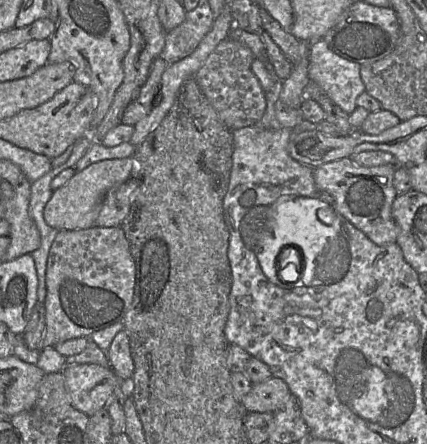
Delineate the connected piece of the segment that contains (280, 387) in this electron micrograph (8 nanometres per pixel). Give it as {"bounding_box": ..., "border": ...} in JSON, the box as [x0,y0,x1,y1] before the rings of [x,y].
{"bounding_box":[241,377,290,413],"border":[[[273,377],[253,384],[252,389],[241,399],[246,412],[275,413],[290,397],[290,390],[286,382]]]}

